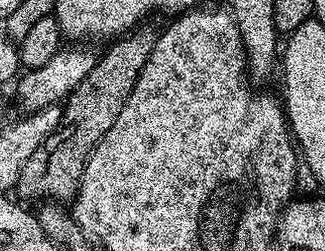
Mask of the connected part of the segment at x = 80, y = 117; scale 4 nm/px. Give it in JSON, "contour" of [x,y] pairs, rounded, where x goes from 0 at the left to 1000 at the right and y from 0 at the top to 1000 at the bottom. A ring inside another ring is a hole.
{"contour":[[[465,84],[443,88],[357,151],[332,183],[345,187],[295,231],[286,275],[262,291],[262,323],[249,323],[191,414],[182,510],[126,574],[102,625],[89,625],[89,641],[77,641],[52,733],[52,761],[74,777],[74,797],[157,797],[182,817],[228,797],[268,622],[286,610],[311,546],[348,514],[348,482],[360,482],[360,450],[372,450],[385,402],[397,402],[397,371],[409,371],[409,339],[422,339],[422,307],[458,243],[458,211],[471,211],[471,179],[483,179],[492,135],[486,104],[477,112]]]}

